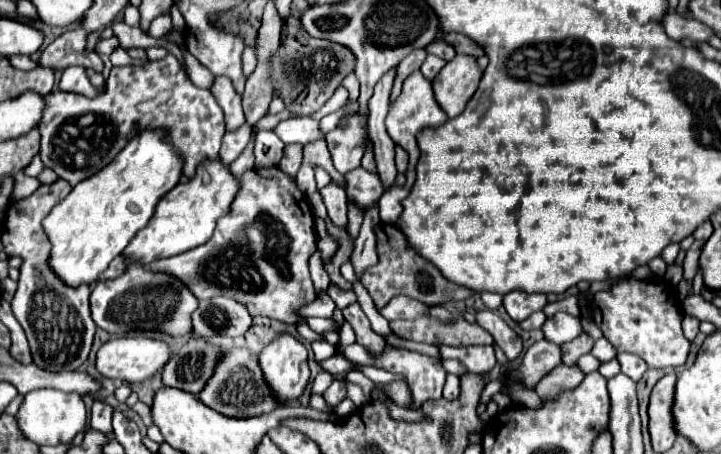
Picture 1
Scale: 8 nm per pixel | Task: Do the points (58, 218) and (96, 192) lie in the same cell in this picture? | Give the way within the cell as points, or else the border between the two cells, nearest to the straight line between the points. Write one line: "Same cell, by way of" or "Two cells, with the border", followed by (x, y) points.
Same cell, by way of (64, 209)

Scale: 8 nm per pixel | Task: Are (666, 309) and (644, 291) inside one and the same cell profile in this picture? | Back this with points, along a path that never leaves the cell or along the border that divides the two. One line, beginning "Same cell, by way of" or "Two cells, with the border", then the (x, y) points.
Same cell, by way of (655, 299)

